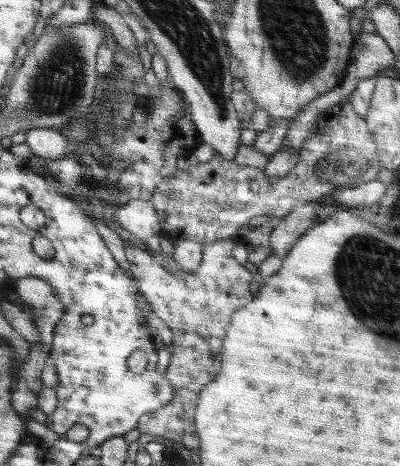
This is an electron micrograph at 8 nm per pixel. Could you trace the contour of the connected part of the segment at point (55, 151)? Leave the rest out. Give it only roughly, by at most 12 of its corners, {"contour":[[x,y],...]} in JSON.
{"contour":[[29,129],[28,147],[45,163],[70,151],[59,130]]}

